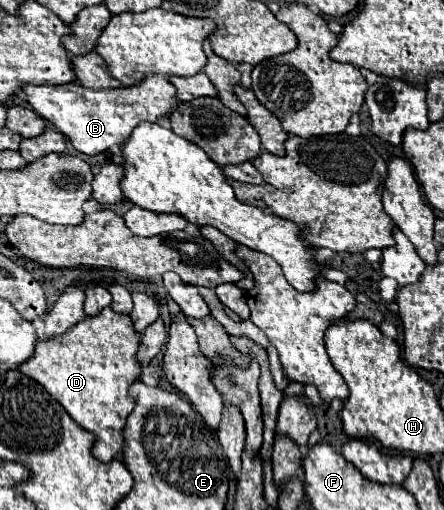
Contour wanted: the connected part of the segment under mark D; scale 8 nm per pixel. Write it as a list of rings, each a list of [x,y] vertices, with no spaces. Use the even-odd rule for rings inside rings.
[[[105,307],[95,317],[85,317],[61,335],[39,339],[35,343],[35,353],[17,369],[43,385],[43,389],[63,405],[77,425],[95,435],[91,451],[97,459],[111,461],[121,453],[121,429],[135,403],[127,395],[127,389],[141,375],[141,367],[135,361],[137,345],[139,337],[131,327],[129,315]]]

